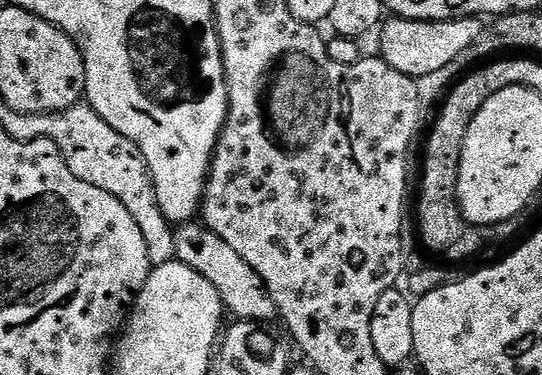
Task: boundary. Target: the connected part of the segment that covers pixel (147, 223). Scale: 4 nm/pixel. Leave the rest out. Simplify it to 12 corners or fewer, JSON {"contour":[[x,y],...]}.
{"contour":[[87,104],[37,117],[70,172],[126,204],[153,266],[175,259],[148,165]]}

